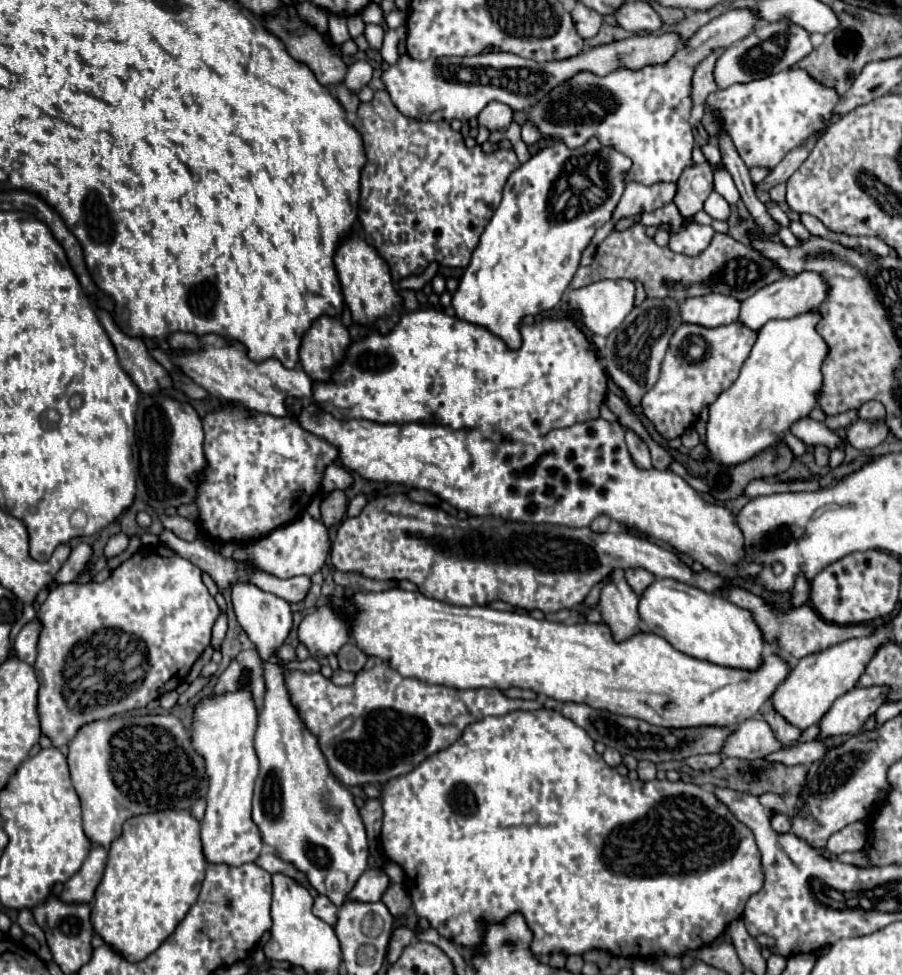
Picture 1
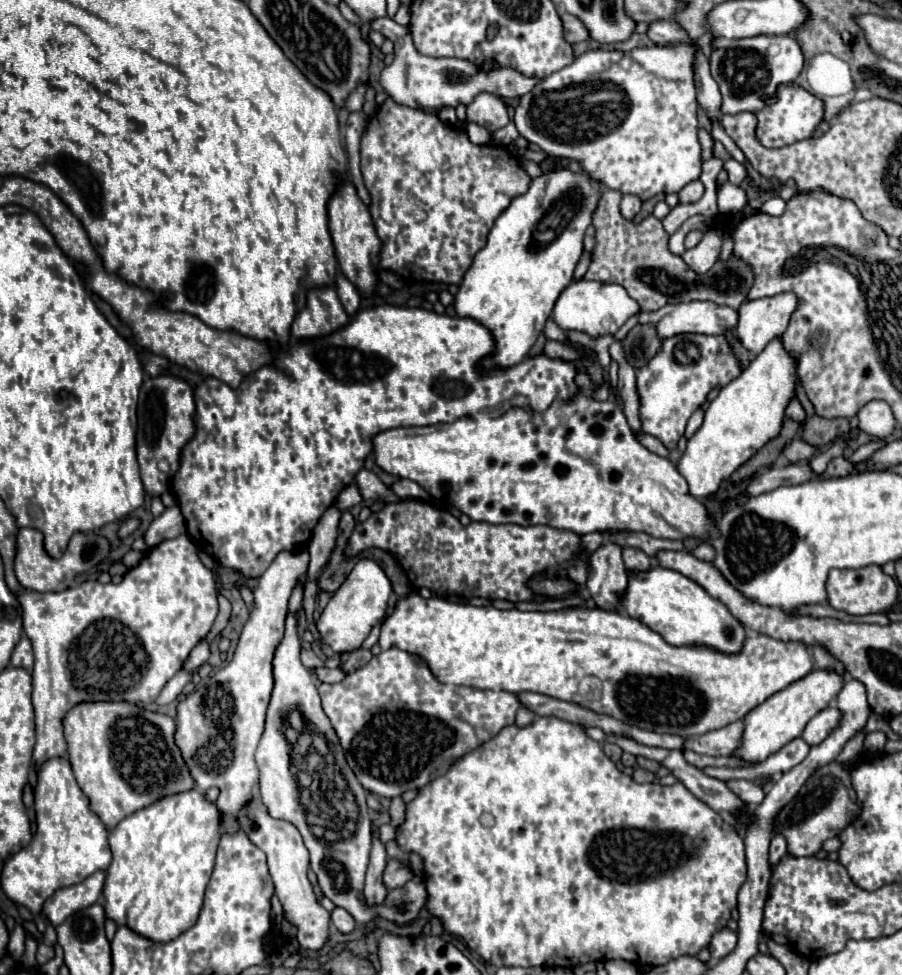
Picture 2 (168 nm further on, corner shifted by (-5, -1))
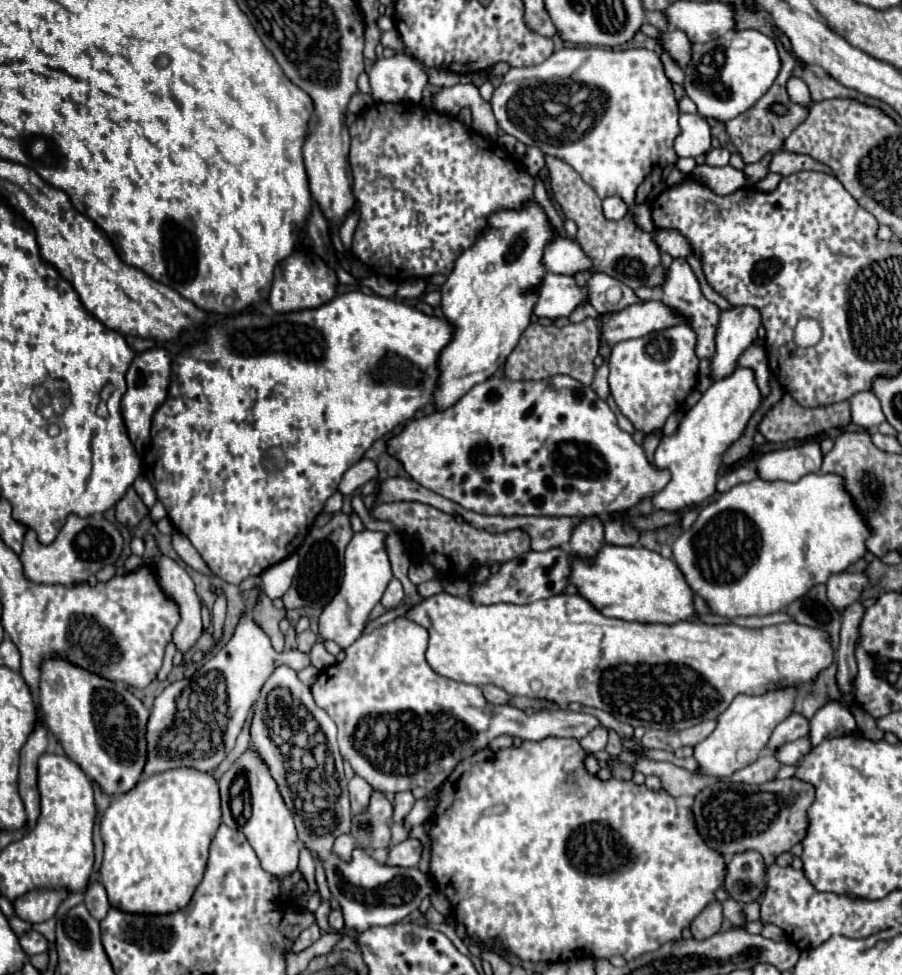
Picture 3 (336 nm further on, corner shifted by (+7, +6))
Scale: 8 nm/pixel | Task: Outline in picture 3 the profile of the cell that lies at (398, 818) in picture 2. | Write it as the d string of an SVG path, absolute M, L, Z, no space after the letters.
M412 791L398 793L396 799L394 799L394 821L396 821L396 823L402 821L402 819L410 813L412 805L414 805L414 795L412 795Z

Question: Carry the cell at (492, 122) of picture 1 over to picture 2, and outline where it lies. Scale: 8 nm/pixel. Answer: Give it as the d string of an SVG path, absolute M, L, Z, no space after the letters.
M480 94L468 106L468 122L480 124L488 128L490 132L494 132L498 128L504 128L510 122L510 118L508 118L508 110L502 98L492 96L492 94Z

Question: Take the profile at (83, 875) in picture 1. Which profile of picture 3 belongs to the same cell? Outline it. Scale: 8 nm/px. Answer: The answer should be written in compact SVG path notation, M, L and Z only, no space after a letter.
M38 889L14 899L14 915L28 923L42 923L54 917L58 905L68 897L64 889Z

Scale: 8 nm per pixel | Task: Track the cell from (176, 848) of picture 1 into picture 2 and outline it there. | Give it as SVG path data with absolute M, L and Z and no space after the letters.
M192 790L192 792L182 792L180 796L166 796L164 800L158 800L156 804L148 806L148 808L142 808L140 812L134 812L130 814L128 818L124 818L108 836L108 842L110 842L110 848L112 848L112 862L106 870L106 882L104 882L104 912L106 912L106 918L110 918L118 928L126 926L130 928L132 932L152 940L152 942L158 942L158 944L164 944L164 942L170 942L174 940L176 936L180 936L182 932L186 932L188 928L192 928L192 924L196 922L196 916L202 908L202 900L204 900L204 890L206 890L206 884L210 880L210 874L212 874L212 868L214 868L214 856L216 856L216 848L218 848L218 842L220 842L220 814L216 812L216 804L212 802L206 802L204 794L198 792L198 790Z

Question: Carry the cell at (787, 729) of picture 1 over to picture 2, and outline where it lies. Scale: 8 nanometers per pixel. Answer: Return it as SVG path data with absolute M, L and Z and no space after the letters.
M794 738L792 742L782 746L778 752L774 752L772 756L768 756L762 764L754 768L704 768L702 772L718 780L734 780L734 778L756 780L762 776L778 778L780 774L800 764L808 756L808 752L810 752L810 746L802 738Z

